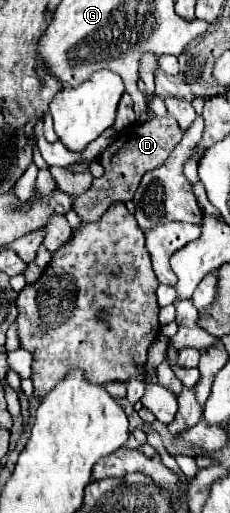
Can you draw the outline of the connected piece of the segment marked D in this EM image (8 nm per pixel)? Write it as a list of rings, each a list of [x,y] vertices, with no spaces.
[[[173,116],[155,118],[147,124],[137,124],[117,136],[117,140],[99,156],[99,164],[105,168],[105,174],[93,180],[91,188],[73,198],[73,210],[83,222],[97,222],[105,210],[115,202],[129,202],[147,170],[159,168],[171,154],[171,150],[181,142],[181,130]]]

